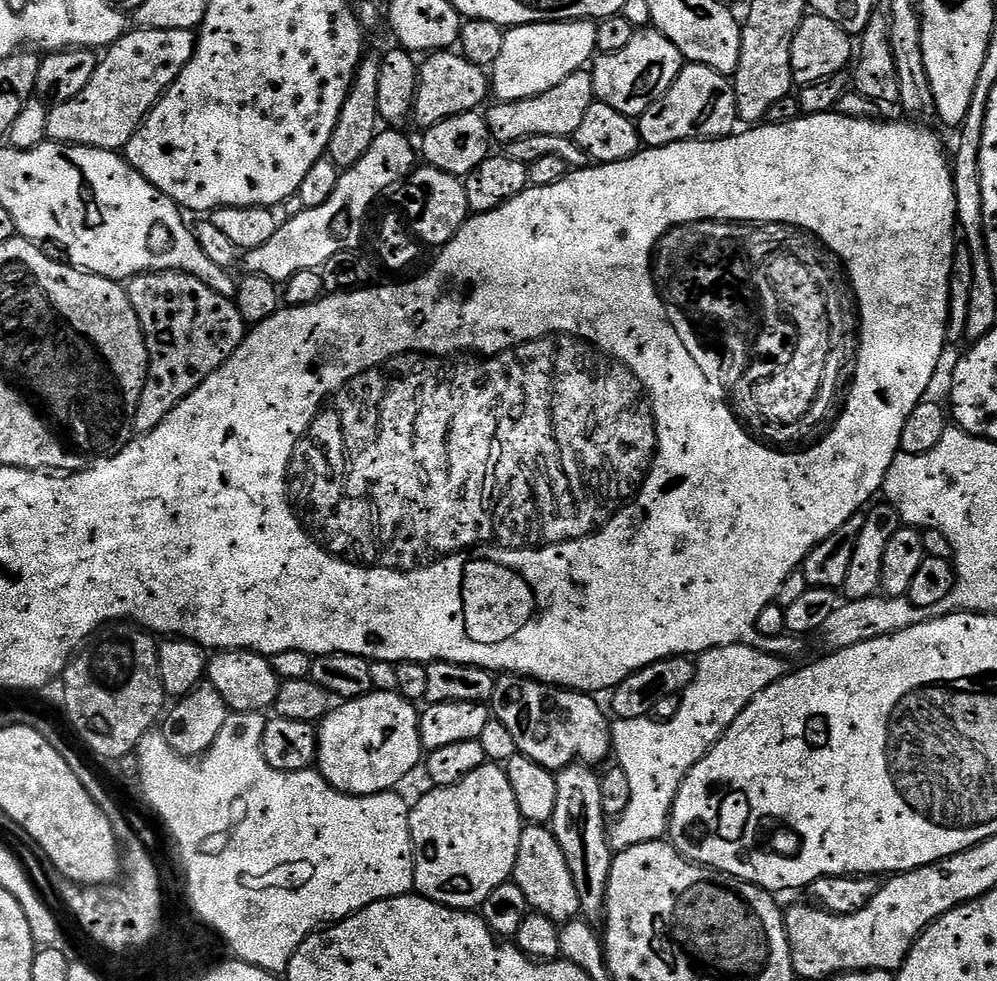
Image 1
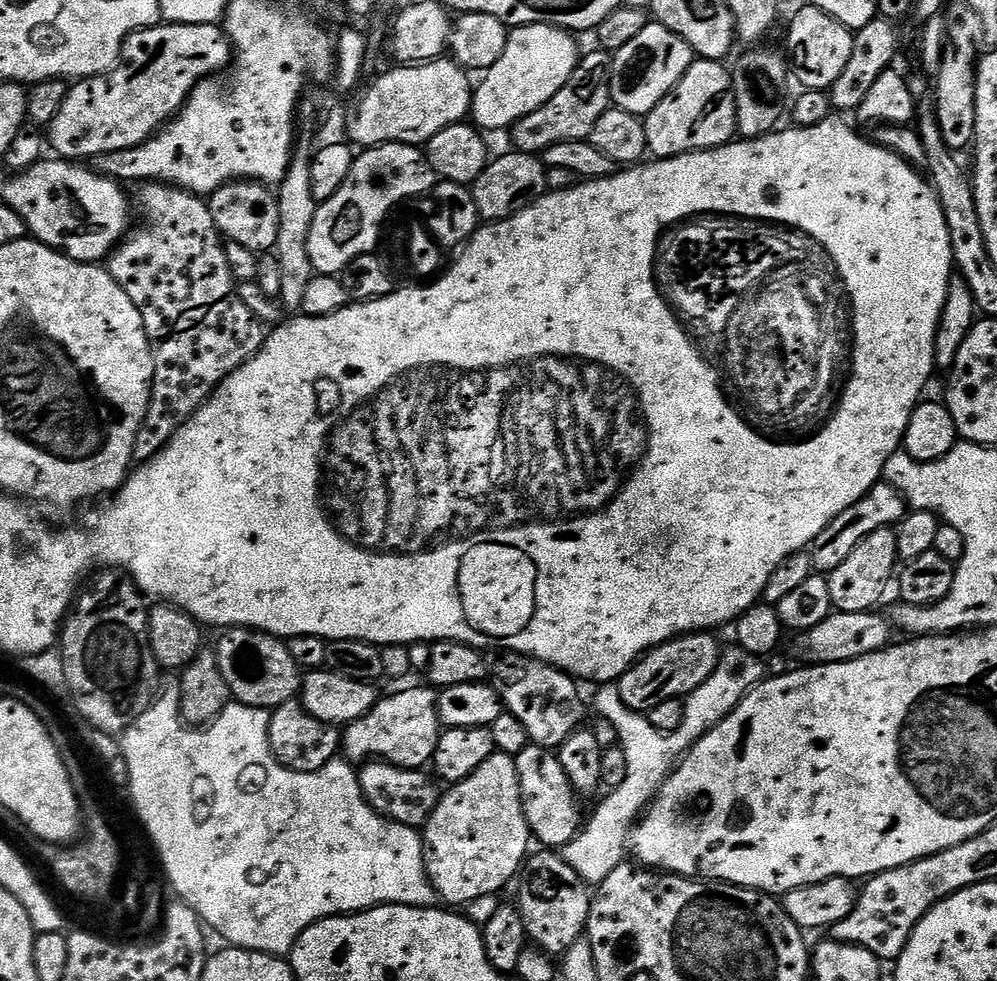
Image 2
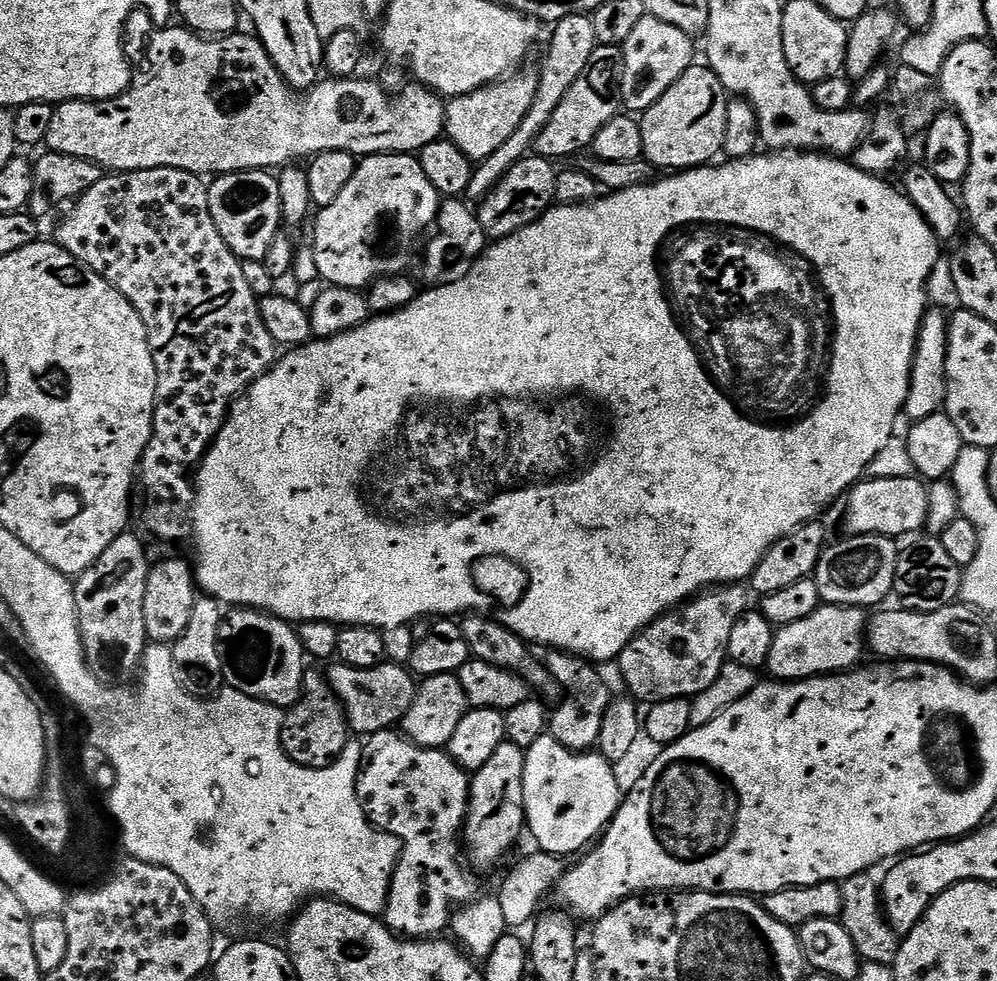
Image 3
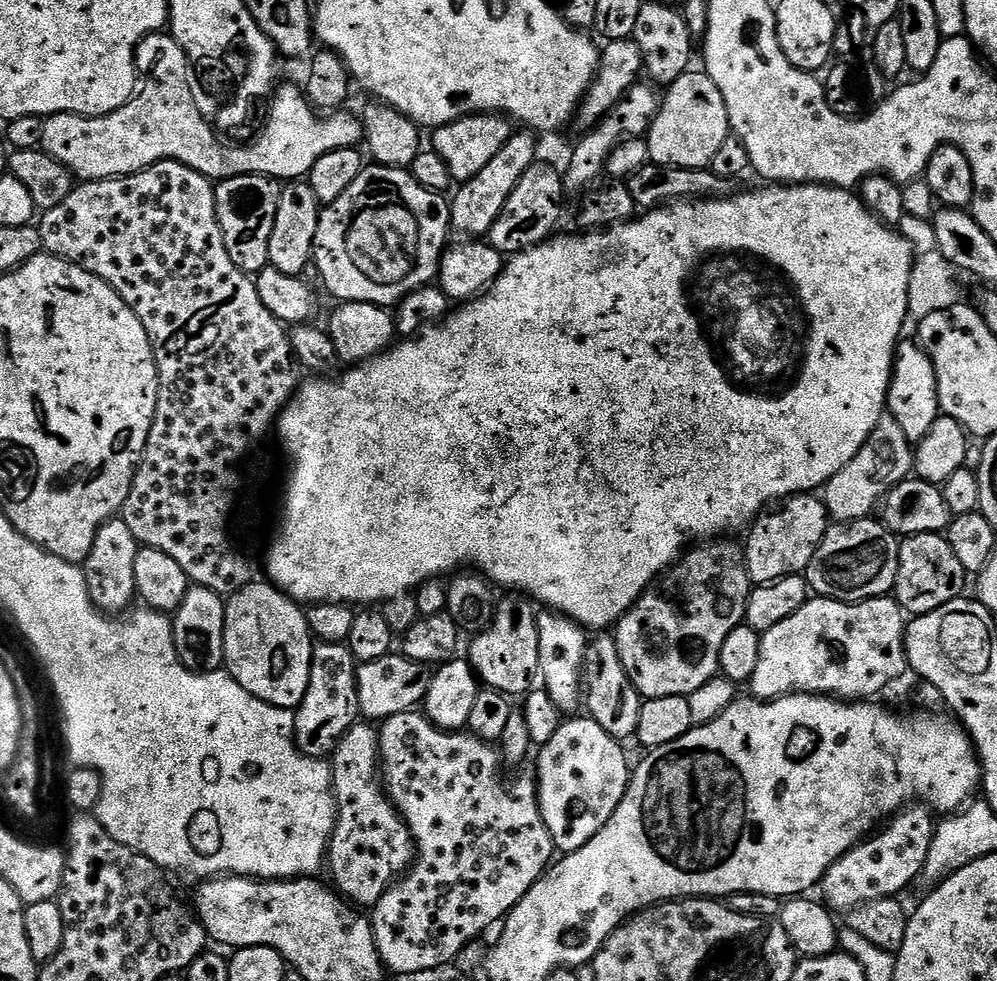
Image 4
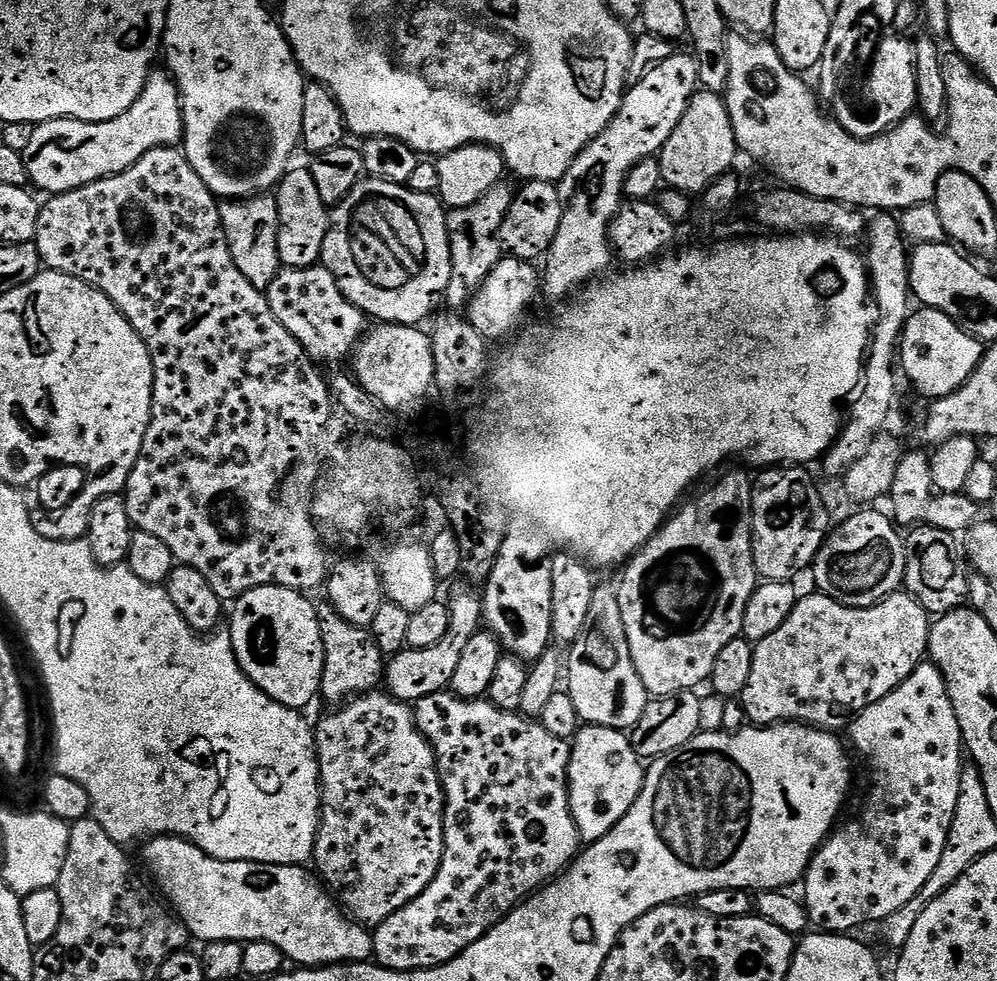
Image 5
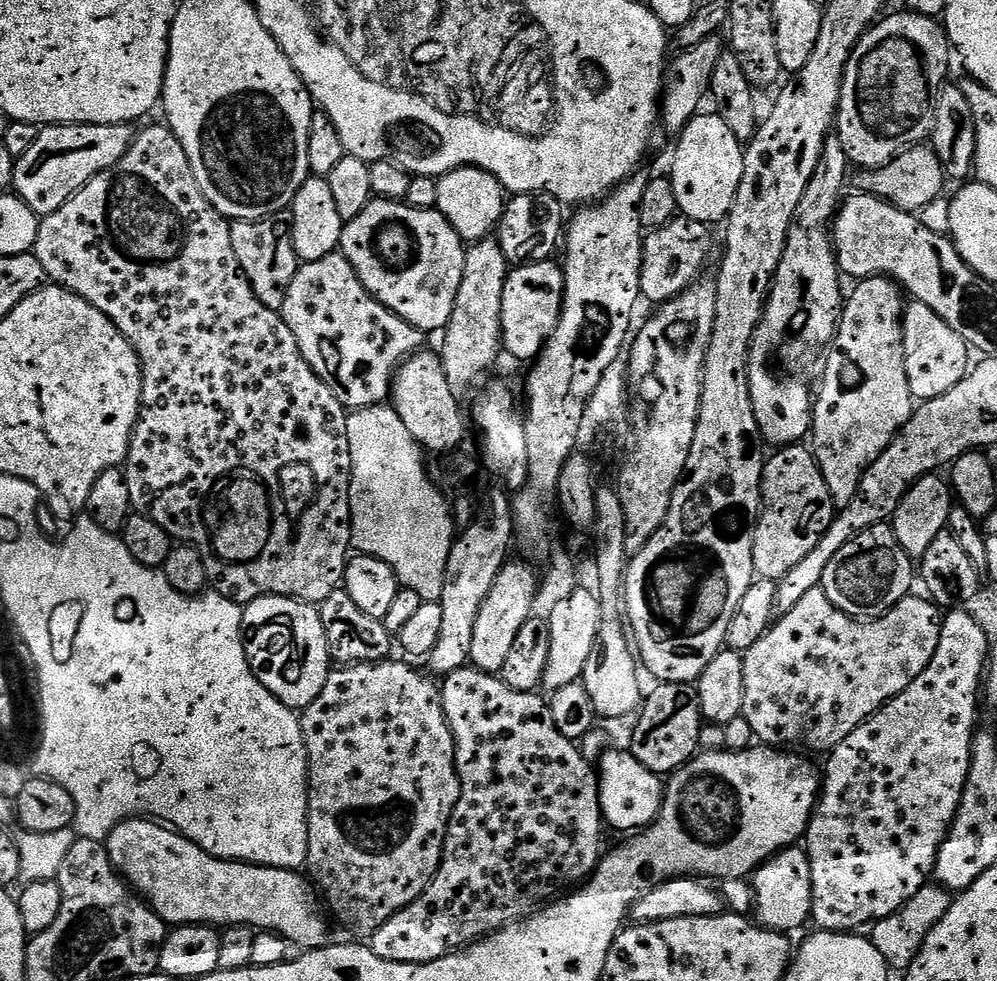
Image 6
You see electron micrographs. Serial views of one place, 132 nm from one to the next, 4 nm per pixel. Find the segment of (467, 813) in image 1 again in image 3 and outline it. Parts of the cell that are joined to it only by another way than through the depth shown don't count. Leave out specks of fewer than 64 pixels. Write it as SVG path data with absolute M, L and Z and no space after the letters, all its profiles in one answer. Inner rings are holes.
M505 742L498 746L494 758L474 773L468 793L468 816L464 820L462 848L473 869L492 868L512 847L526 828L524 818L525 749Z

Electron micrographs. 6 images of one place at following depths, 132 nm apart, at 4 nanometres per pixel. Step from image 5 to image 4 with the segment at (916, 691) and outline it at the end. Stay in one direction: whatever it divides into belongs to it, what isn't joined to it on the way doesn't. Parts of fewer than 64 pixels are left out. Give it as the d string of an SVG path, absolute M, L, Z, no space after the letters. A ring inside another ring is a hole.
M909 806L897 812L879 831L861 840L830 866L822 881L823 903L833 913L847 914L872 900L899 897L899 892L906 891L915 880L921 879L936 826L937 821L927 807Z

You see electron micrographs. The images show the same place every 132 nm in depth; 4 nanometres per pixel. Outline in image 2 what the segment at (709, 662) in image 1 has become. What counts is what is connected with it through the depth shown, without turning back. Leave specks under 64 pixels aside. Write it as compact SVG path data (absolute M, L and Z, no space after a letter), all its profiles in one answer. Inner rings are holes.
M739 646L731 647L725 647L721 651L714 674L710 674L710 678L706 678L706 682L702 682L698 690L686 697L682 726L670 733L654 730L647 715L631 712L622 702L620 689L615 683L601 684L595 689L596 712L608 719L609 726L620 739L617 740L618 746L626 754L626 778L622 786L607 793L608 797L597 806L596 813L589 820L587 817L582 830L562 849L566 863L588 885L598 886L606 882L606 878L610 878L610 874L614 874L614 870L625 863L630 852L630 837L634 825L656 799L656 793L680 763L684 753L697 744L714 725L726 719L742 702L744 695L765 679L765 661L761 657L750 654Z

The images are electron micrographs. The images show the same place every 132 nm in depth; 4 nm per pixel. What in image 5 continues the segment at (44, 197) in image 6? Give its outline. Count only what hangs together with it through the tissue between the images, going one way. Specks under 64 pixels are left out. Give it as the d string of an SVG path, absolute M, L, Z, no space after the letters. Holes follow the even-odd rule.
M153 70L148 74L148 81L139 98L126 110L126 114L118 114L118 118L110 118L106 122L86 122L85 120L47 120L36 125L34 139L22 153L24 165L28 171L28 179L33 189L41 188L44 194L73 192L87 184L105 180L107 176L117 176L125 172L138 158L142 158L155 148L174 148L184 138L184 111L180 105L180 91L176 82L167 71Z

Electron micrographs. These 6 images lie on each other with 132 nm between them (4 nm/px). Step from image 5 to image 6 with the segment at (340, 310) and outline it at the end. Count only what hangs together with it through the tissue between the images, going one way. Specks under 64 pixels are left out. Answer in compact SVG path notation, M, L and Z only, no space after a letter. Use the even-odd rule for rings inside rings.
M339 251L330 253L326 258L318 258L318 262L301 263L297 267L279 314L286 326L290 326L290 334L294 334L298 350L302 350L302 358L306 358L314 374L318 374L320 381L332 388L334 398L338 398L338 402L348 410L385 403L392 391L392 378L397 368L425 347L425 333L419 332L382 306L382 302L375 300L354 274L350 262Z

